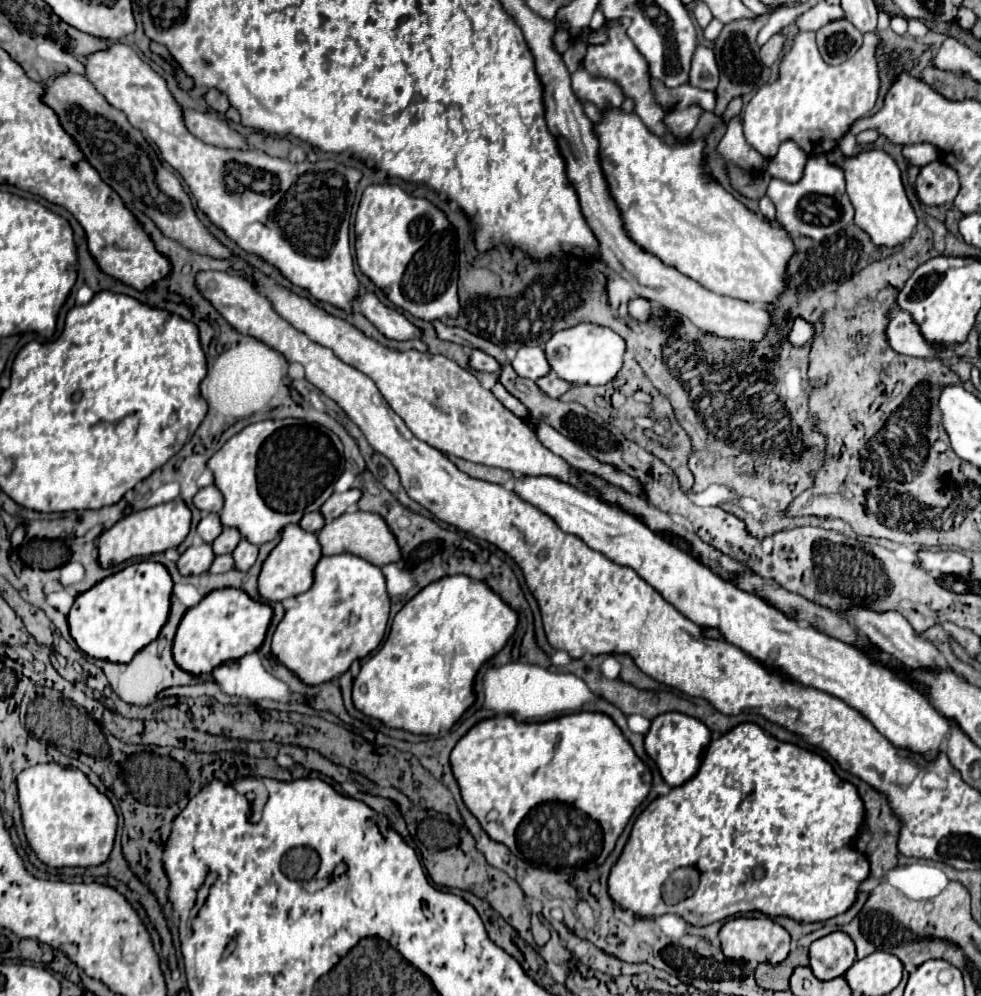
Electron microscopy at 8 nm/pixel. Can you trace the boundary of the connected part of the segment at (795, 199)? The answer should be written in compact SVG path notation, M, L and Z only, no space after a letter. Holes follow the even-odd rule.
M825 154L811 156L805 174L797 184L789 184L783 180L771 180L767 188L767 196L777 208L777 222L783 224L783 228L789 234L801 234L813 240L823 240L853 220L853 206L845 192L845 174L841 168L831 164ZM841 224L841 226L833 226Z

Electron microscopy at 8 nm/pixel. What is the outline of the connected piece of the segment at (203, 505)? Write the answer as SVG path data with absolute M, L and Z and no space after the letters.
M215 484L207 486L207 488L201 488L195 498L193 498L193 504L201 510L201 512L215 512L219 514L223 510L223 494L219 492L219 488Z

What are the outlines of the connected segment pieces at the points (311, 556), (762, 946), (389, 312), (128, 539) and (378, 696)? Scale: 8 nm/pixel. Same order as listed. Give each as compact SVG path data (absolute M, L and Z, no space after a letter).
M289 524L283 530L281 542L273 548L259 574L259 594L269 602L281 602L285 598L307 592L313 586L313 572L321 558L321 546L317 534L299 528L299 524Z
M733 918L723 924L719 936L721 936L723 954L733 960L757 960L757 962L779 964L789 954L791 938L787 930L777 922L773 922L771 918Z
M359 292L357 306L361 314L377 326L379 332L383 332L387 338L393 340L409 340L419 338L421 330L415 328L403 314L395 312L393 308L387 308L379 302L379 298L373 292Z
M181 498L147 510L133 512L99 536L99 562L103 568L111 568L129 558L151 556L165 552L169 548L177 548L187 538L189 530L191 530L191 510Z
M455 574L425 586L395 614L385 644L361 666L361 672L353 682L355 708L381 720L389 728L401 728L413 734L435 736L449 730L475 702L473 682L479 668L505 648L507 640L515 634L517 620L517 612L483 580Z

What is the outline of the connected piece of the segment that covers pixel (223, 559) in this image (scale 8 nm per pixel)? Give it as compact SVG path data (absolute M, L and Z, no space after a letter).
M225 554L225 556L217 556L217 558L215 558L215 562L213 562L213 566L211 566L209 572L221 574L221 572L229 572L233 566L235 566L233 556L231 556L231 554Z

